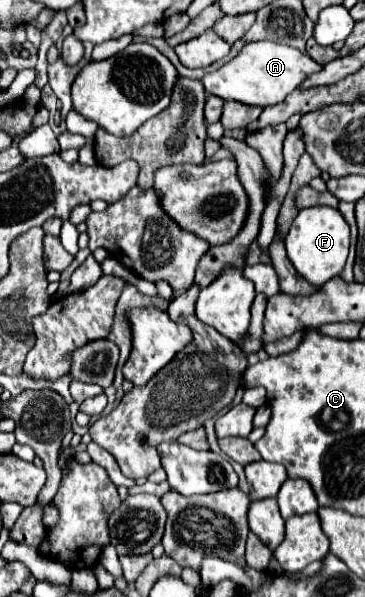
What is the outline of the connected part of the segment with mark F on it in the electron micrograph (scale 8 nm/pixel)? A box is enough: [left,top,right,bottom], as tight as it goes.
[283,207,349,287]

